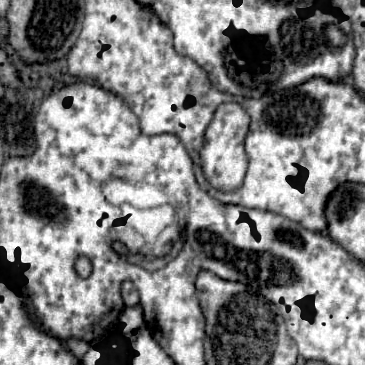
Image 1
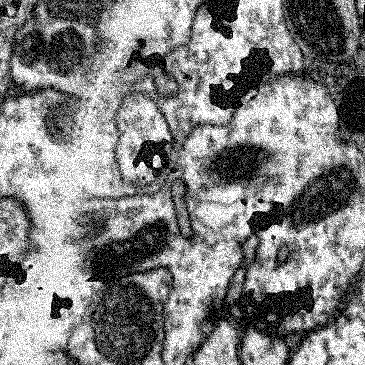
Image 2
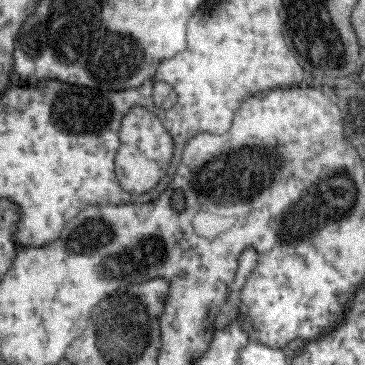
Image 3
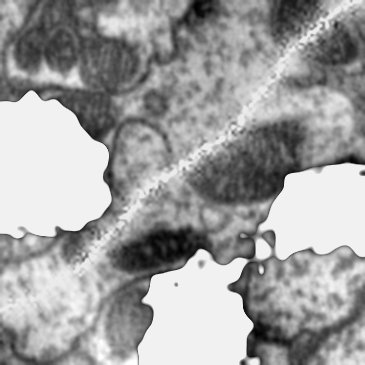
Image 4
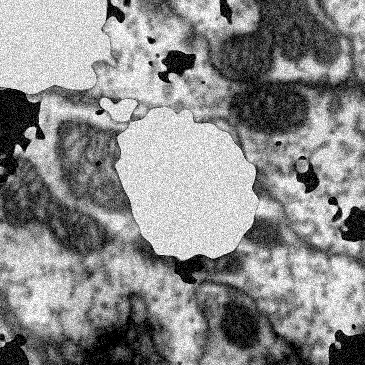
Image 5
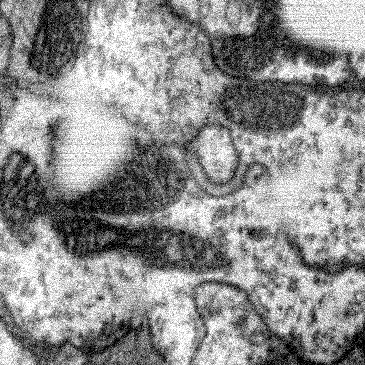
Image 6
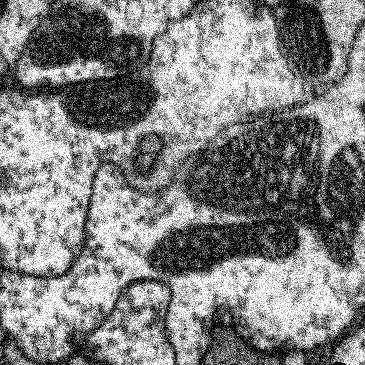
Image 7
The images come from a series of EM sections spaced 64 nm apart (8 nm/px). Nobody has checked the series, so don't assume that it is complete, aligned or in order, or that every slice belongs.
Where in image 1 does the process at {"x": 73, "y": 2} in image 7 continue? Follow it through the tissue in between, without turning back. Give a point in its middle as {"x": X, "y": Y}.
{"x": 257, "y": 19}

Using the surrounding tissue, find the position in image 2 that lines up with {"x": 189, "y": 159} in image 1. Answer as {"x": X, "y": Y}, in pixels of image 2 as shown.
{"x": 178, "y": 150}

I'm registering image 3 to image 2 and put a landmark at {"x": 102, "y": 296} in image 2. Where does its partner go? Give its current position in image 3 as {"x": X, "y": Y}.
{"x": 100, "y": 305}

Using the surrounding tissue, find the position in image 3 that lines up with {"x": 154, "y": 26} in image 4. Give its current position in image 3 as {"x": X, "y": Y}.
{"x": 162, "y": 19}

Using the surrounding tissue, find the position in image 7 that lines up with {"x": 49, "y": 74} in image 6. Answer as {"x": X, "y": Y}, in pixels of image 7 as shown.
{"x": 315, "y": 74}

